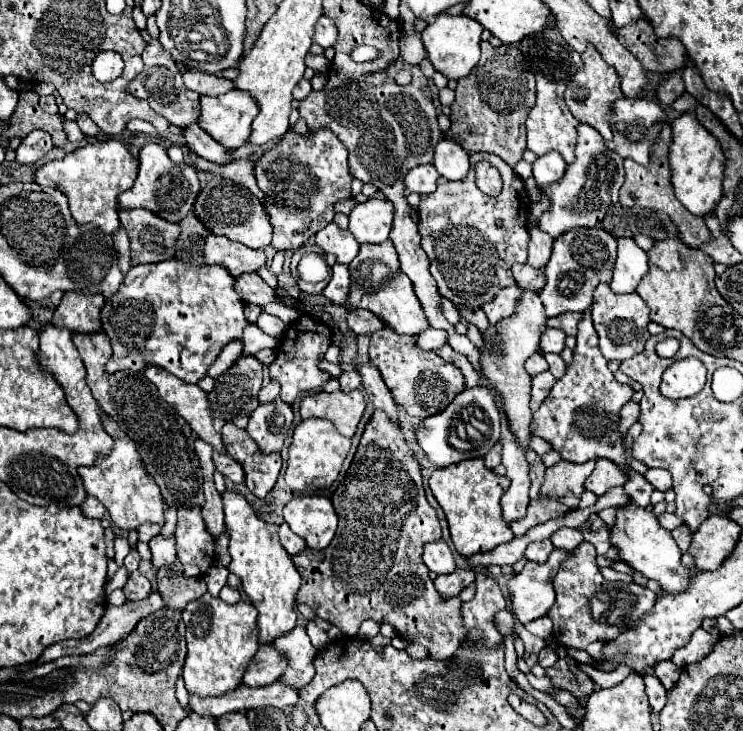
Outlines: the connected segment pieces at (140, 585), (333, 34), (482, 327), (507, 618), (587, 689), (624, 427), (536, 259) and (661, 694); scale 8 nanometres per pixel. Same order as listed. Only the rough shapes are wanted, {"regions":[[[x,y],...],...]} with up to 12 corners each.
{"regions":[[[139,572],[129,574],[123,592],[128,601],[146,598],[151,583]],[[327,16],[319,18],[313,42],[331,48],[337,40],[337,26]],[[459,308],[459,314],[465,316],[471,324],[483,334],[489,326],[489,320],[483,310]],[[511,612],[495,614],[495,626],[503,636],[515,632],[515,618]],[[559,658],[545,674],[557,688],[585,700],[595,682],[571,660]],[[639,402],[621,408],[619,432],[627,434],[639,418]],[[539,228],[531,230],[529,264],[545,268],[553,240]],[[655,674],[643,676],[651,708],[661,712],[667,690]]]}

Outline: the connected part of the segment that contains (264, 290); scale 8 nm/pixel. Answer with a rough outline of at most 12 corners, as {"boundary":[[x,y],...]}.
{"boundary":[[257,274],[235,278],[243,302],[265,306],[275,290]]}

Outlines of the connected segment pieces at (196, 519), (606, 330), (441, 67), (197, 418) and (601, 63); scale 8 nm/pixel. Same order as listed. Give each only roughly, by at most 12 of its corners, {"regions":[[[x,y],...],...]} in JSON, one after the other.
{"regions":[[[199,508],[177,510],[175,542],[183,576],[205,576],[215,538]],[[599,284],[591,304],[607,360],[629,360],[649,340],[639,294]],[[435,16],[421,32],[435,70],[463,78],[479,62],[483,26]],[[147,364],[143,372],[159,394],[221,452],[207,394],[199,386]],[[587,46],[565,90],[577,120],[611,140],[611,104],[623,98],[617,70]]]}

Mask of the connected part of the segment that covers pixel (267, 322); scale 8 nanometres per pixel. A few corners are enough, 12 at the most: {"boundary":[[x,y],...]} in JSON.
{"boundary":[[261,312],[256,324],[270,336],[285,334],[287,324]]}

